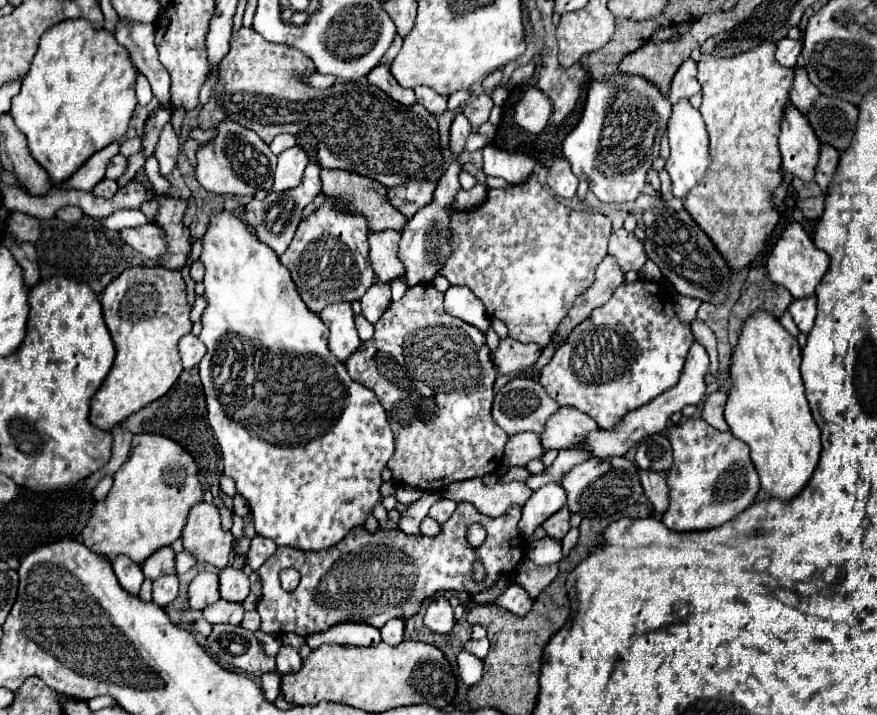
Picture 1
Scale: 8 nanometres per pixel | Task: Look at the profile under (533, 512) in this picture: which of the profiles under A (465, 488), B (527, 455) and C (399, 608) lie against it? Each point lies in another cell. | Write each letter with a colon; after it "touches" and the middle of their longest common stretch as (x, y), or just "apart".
A: touches (527, 500)
B: apart
C: touches (517, 527)

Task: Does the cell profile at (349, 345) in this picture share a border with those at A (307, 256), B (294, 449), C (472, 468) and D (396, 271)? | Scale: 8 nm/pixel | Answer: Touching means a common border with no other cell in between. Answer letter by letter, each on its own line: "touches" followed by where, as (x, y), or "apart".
A: touches (334, 302)
B: touches (328, 339)
C: touches (353, 352)
D: apart

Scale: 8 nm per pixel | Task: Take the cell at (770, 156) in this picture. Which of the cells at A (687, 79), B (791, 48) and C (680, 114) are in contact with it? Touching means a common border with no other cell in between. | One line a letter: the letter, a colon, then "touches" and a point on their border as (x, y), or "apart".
A: touches (698, 79)
B: touches (777, 60)
C: touches (710, 153)

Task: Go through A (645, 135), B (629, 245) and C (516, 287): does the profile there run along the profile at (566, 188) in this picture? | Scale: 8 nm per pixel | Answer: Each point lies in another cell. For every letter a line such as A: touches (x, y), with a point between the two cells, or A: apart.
A: touches (571, 167)
B: apart
C: touches (554, 194)

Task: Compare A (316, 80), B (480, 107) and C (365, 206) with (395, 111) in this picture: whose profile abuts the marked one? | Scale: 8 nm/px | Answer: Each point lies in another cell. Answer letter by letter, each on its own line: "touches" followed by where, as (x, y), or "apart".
A: touches (315, 86)
B: apart
C: touches (358, 174)

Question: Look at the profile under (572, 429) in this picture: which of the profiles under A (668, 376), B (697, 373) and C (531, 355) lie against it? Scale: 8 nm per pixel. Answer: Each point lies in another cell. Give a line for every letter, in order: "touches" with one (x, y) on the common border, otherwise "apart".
A: touches (583, 412)
B: touches (588, 435)
C: apart

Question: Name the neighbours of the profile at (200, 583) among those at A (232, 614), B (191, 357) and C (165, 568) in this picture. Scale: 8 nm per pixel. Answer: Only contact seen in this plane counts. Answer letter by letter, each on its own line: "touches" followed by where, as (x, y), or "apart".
A: touches (210, 604)
B: apart
C: apart

